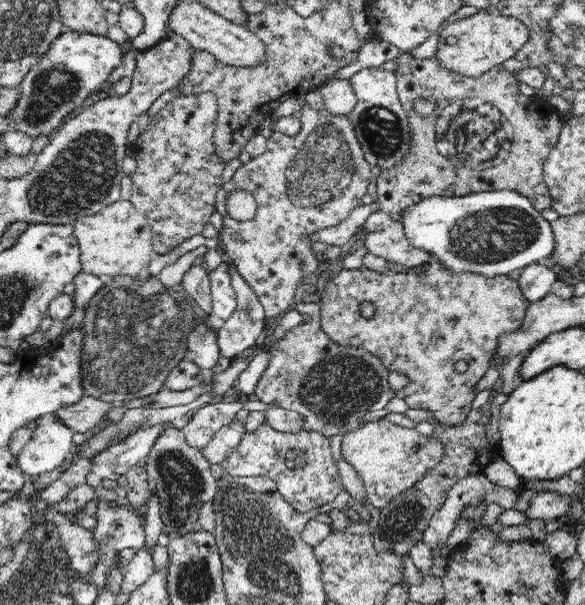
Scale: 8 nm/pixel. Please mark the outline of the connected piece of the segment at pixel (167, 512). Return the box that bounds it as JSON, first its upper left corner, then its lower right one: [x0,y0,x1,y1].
[145,427,219,537]

